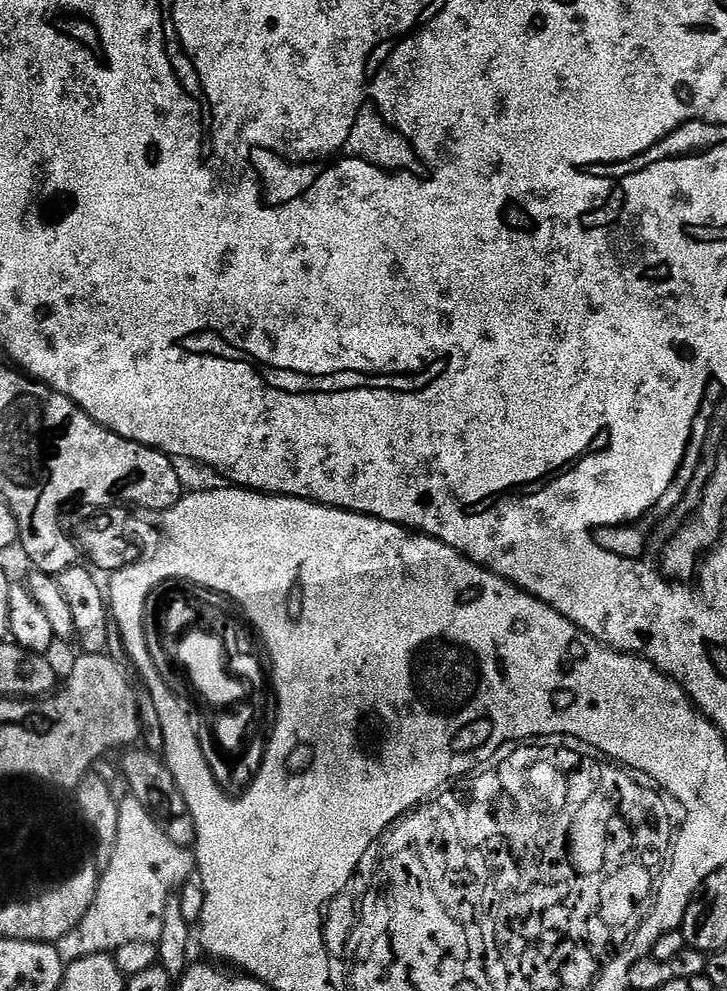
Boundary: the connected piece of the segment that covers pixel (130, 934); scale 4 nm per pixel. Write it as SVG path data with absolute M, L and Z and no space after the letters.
M131 794L125 795L125 800L123 797L118 805L120 809L120 821L118 822L118 828L116 830L116 844L107 857L108 865L102 868L102 871L99 873L94 900L90 902L90 908L86 910L86 914L82 920L68 934L55 943L58 954L66 962L90 958L91 956L112 954L115 953L116 949L126 946L126 942L150 942L151 944L156 944L162 938L162 918L166 914L166 902L193 875L194 869L196 868L195 855L189 849L183 848L182 846L174 846L174 842L170 842L170 838L166 838L166 834L162 834L162 830L158 830L158 822L154 822L154 818L150 818L147 806L142 802L138 802L138 798L134 798Z

